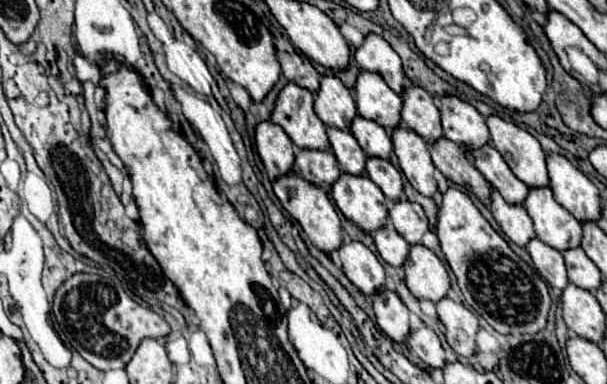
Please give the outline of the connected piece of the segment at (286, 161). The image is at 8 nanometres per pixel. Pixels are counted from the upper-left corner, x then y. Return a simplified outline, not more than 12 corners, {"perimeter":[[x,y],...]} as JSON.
{"perimeter":[[259,123],[257,151],[271,181],[291,173],[293,143],[279,125]]}

